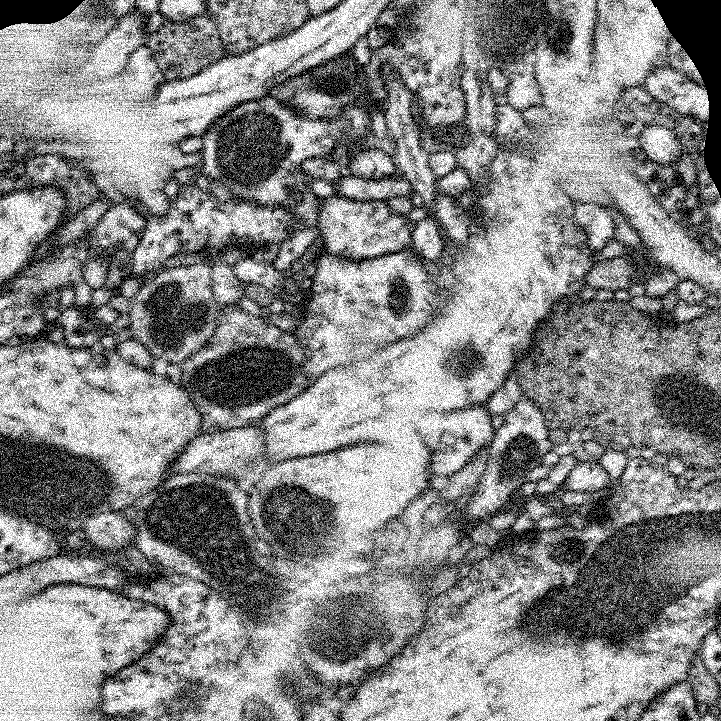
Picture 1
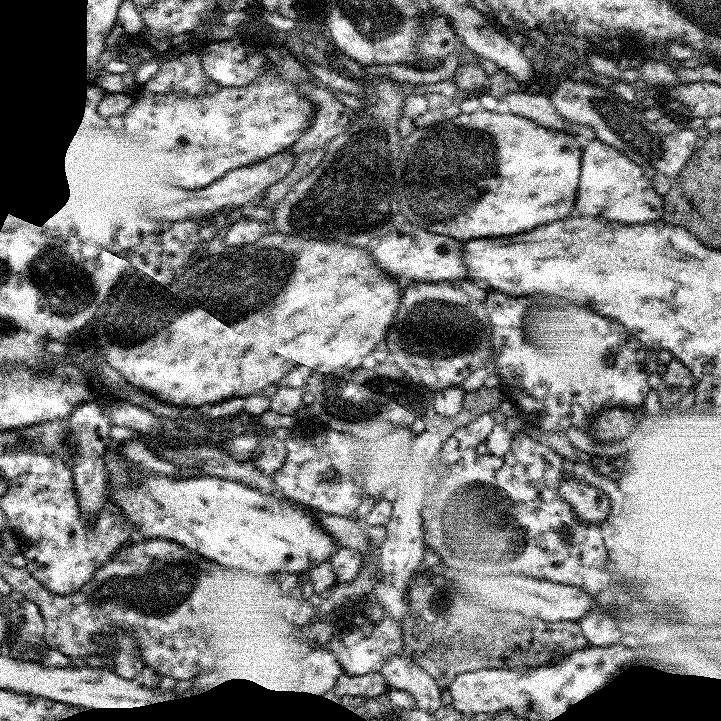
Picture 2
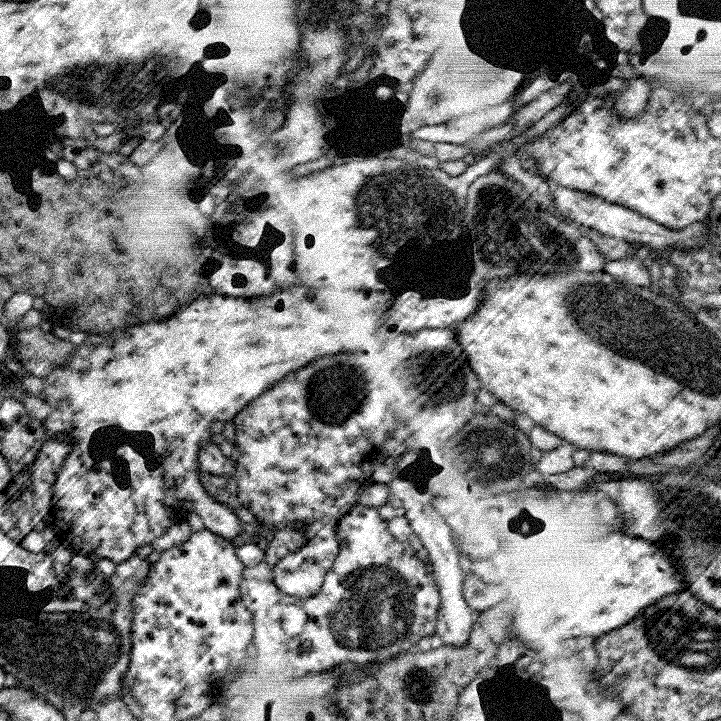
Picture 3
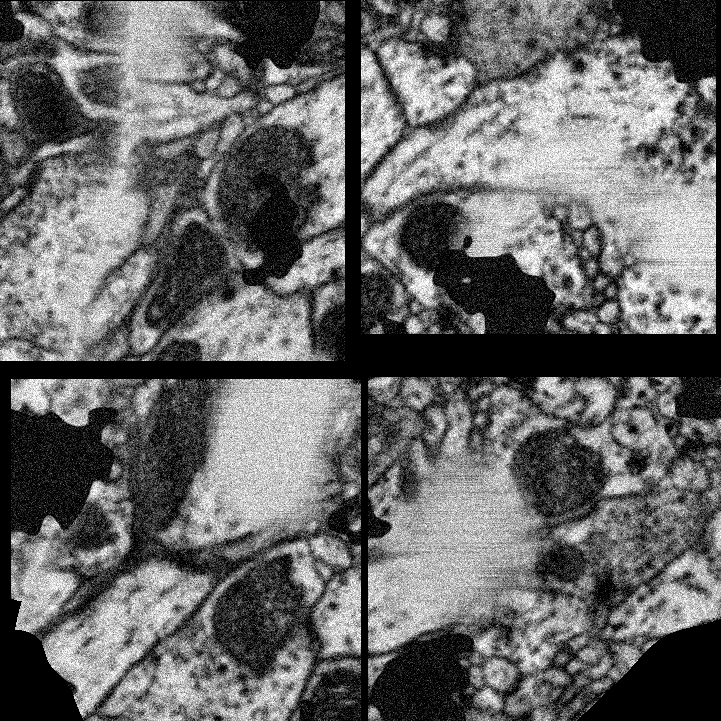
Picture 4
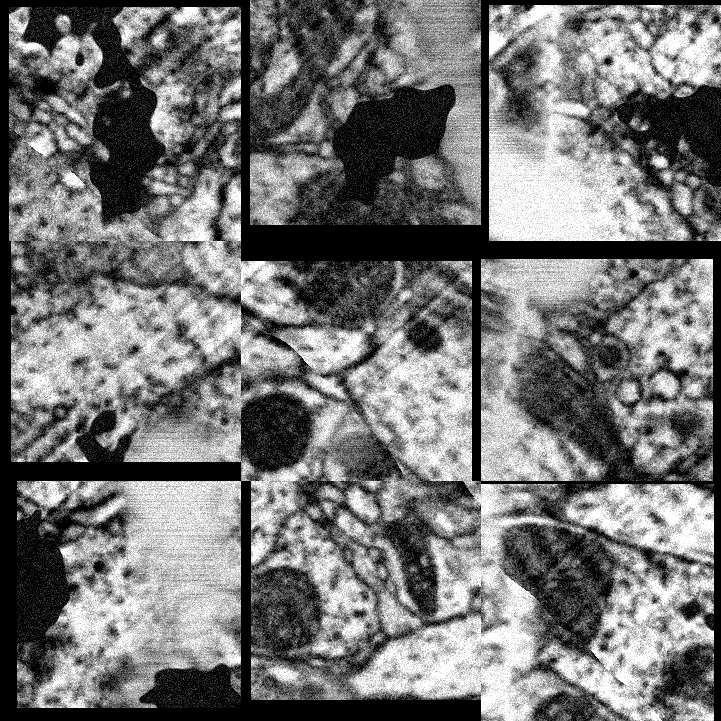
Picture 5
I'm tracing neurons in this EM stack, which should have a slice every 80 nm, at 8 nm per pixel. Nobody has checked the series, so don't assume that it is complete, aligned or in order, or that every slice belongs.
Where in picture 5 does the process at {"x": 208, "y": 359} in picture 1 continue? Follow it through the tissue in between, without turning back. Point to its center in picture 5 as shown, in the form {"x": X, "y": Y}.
{"x": 363, "y": 460}

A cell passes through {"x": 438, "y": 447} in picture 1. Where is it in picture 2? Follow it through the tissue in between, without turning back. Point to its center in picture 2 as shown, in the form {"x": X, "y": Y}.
{"x": 610, "y": 187}

